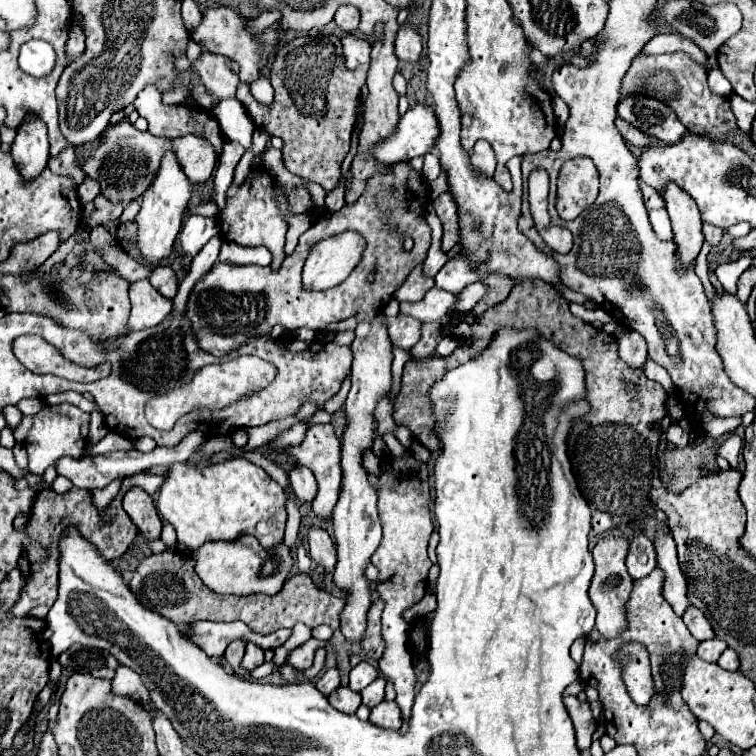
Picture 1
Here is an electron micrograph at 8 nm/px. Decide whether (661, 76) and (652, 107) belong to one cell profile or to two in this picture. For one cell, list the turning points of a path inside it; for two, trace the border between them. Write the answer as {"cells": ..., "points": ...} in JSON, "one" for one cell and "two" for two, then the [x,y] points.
{"cells":"two","points":[[621,95],[640,93],[652,95],[663,100],[676,111],[680,122],[684,123],[688,132]]}

